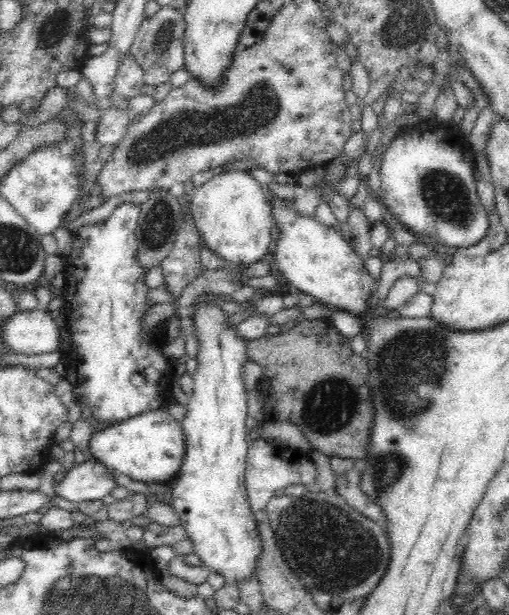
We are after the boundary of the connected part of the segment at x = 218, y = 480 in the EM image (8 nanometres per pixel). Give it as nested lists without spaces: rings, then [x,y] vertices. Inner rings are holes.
[[[202,292],[199,296],[195,297],[193,306],[194,313],[192,313],[192,327],[194,327],[194,337],[197,341],[197,356],[195,372],[192,375],[193,386],[191,387],[191,393],[189,394],[189,400],[185,403],[186,413],[184,414],[183,420],[181,421],[182,433],[184,434],[185,448],[184,448],[184,459],[180,463],[180,470],[174,479],[174,485],[172,489],[172,504],[171,506],[176,510],[178,516],[180,516],[180,525],[186,529],[189,539],[193,543],[193,551],[196,552],[200,558],[202,558],[202,565],[205,568],[216,570],[226,577],[226,583],[233,584],[236,579],[244,579],[253,574],[255,568],[255,559],[261,552],[260,540],[255,530],[256,520],[254,519],[254,513],[251,512],[244,483],[244,472],[246,469],[246,461],[248,455],[248,441],[246,436],[248,431],[246,430],[246,418],[248,417],[248,398],[246,398],[246,386],[244,383],[243,369],[244,363],[247,359],[248,351],[248,340],[242,338],[238,334],[237,325],[231,325],[231,316],[225,313],[220,303],[224,303],[222,299],[218,297],[212,298],[212,292]]]

